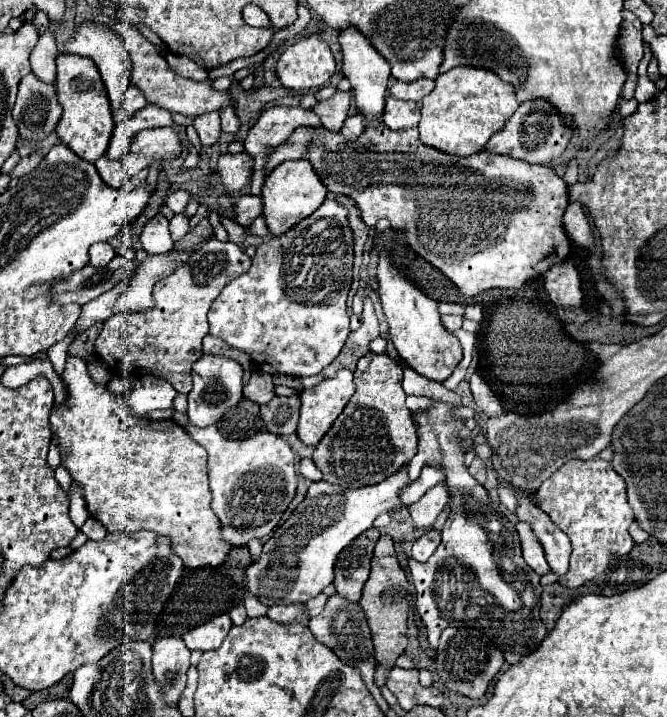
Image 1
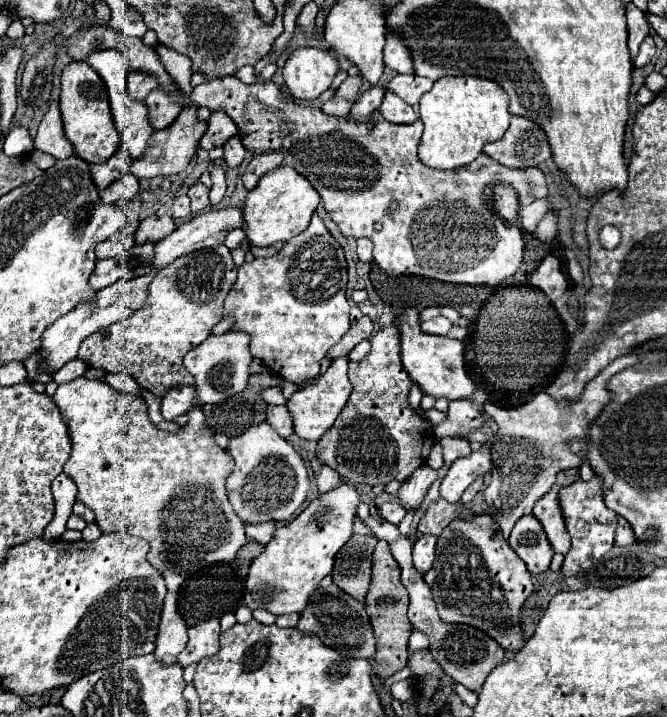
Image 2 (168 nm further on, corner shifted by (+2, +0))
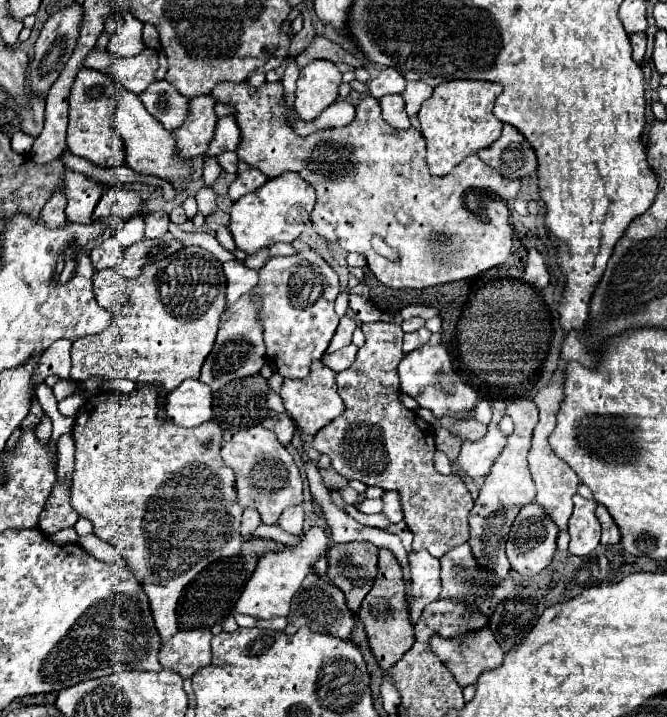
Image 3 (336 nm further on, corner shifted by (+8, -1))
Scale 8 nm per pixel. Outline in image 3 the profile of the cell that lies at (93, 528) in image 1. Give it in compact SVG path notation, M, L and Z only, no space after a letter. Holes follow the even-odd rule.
M94 534L84 536L84 538L80 538L78 542L80 542L80 546L82 546L90 556L94 556L94 558L98 558L98 560L104 560L104 562L120 562L120 560L122 560L120 554L118 554L118 550L116 550L112 544L106 544L106 542L98 540L98 536L94 536Z

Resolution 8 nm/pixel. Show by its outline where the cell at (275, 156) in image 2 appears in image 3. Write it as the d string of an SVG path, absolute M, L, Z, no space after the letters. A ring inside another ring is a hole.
M250 168L242 174L236 176L236 180L230 184L230 198L236 202L238 198L242 198L244 194L250 194L254 190L258 190L260 186L266 184L266 176L262 176L262 172L258 172L256 168Z

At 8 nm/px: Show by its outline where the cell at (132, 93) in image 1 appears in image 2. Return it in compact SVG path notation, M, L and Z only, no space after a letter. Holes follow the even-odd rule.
M130 71L130 73L128 73L128 93L130 93L132 99L144 101L156 85L158 85L156 79L150 77L150 75L136 73L136 71Z

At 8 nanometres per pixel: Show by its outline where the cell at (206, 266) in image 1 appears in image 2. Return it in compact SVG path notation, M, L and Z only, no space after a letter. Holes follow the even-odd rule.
M226 245L176 259L152 279L144 309L132 319L116 321L84 339L78 357L90 367L104 369L106 373L122 371L132 375L142 389L156 397L162 397L172 385L194 385L192 375L182 369L182 359L192 347L200 345L220 321L224 295L228 295L228 287L232 287L236 275L238 267Z

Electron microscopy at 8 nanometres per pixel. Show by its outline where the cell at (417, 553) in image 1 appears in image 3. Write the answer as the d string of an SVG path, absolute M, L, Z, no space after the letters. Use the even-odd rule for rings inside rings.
M430 552L410 554L410 582L412 582L412 604L410 618L416 624L422 610L440 598L440 560L430 556Z

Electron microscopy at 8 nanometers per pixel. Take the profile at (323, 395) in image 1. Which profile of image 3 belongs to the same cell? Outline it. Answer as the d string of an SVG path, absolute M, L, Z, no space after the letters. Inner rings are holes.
M314 360L310 376L302 380L286 378L280 388L280 396L284 400L286 412L298 424L302 434L316 434L320 428L324 428L328 422L332 422L336 416L344 412L344 402L336 392L336 372L330 370L322 360Z

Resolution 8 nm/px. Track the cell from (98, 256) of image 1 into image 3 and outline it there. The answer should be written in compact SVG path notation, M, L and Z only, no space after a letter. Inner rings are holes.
M110 234L102 238L90 252L90 260L94 270L104 270L104 268L116 268L122 262L124 248L120 246L116 234Z

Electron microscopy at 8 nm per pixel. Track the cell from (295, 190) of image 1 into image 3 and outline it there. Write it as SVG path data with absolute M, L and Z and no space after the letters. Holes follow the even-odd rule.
M286 172L274 180L268 180L258 192L242 196L236 200L230 210L230 232L236 242L236 248L244 250L246 254L254 254L260 248L268 248L278 242L294 242L304 224L310 220L310 212L314 206L314 188L306 184L298 174Z

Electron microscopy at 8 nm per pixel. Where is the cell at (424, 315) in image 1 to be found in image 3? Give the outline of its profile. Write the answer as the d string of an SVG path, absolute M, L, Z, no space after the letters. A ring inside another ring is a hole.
M424 344L418 350L406 354L398 366L398 372L400 372L400 390L410 398L414 398L420 408L430 410L436 418L444 416L464 418L468 416L464 412L474 410L478 402L478 392L472 386L460 381L457 372L452 370L448 350L440 344L438 346Z

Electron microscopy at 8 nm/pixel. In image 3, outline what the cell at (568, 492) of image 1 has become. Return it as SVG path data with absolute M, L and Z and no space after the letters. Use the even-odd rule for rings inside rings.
M580 494L574 496L574 512L568 522L570 554L588 556L600 544L600 522L594 510L596 510L594 500L586 500Z

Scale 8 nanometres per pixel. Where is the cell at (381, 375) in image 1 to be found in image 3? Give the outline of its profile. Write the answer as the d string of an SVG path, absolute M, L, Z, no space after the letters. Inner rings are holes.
M392 322L362 324L360 328L366 342L358 348L354 364L336 376L346 412L326 424L314 436L312 446L328 454L332 468L344 478L356 478L368 486L398 492L404 522L414 534L412 550L428 550L440 558L468 542L472 496L460 478L444 476L434 468L434 428L398 400L398 364L404 358L404 330Z

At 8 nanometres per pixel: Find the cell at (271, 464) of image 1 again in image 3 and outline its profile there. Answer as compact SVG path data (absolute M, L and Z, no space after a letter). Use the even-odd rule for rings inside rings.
M256 424L256 428L238 430L230 442L222 446L224 462L236 472L238 504L254 506L264 524L276 524L280 514L294 504L302 504L302 476L290 452L276 440L274 432Z

